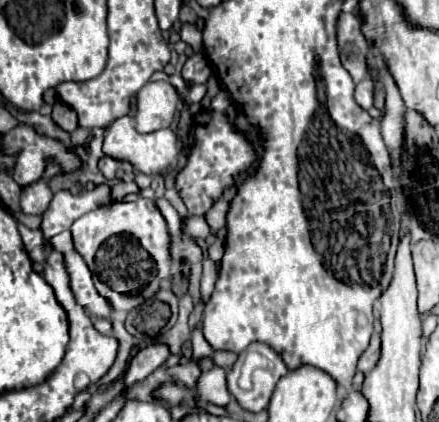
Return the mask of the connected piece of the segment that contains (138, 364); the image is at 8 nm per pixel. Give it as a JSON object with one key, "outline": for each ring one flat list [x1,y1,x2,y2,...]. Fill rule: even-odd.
{"outline":[[151,344,143,350,139,350,133,360,129,362,129,368,123,376,125,388,135,386,137,382,145,380,153,370,161,368,169,358,169,346,167,344]]}

